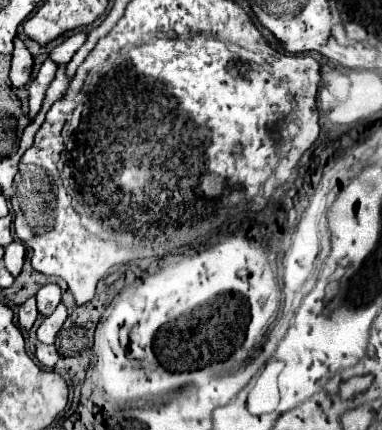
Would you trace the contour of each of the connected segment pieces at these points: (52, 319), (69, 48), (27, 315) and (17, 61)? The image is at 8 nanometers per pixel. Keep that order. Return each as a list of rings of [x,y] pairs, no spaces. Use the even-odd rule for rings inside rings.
[[[61,303],[61,305],[57,305],[57,309],[55,309],[49,317],[45,317],[43,323],[39,325],[39,329],[37,329],[37,339],[39,339],[41,343],[53,343],[57,331],[61,329],[61,325],[63,325],[63,321],[65,321],[65,317],[67,317],[67,311],[65,311],[65,305]]]
[[[83,29],[83,31],[77,31],[77,33],[73,33],[73,35],[69,35],[61,45],[57,45],[53,51],[51,51],[51,55],[49,57],[53,57],[53,61],[55,63],[69,63],[69,59],[75,55],[75,51],[85,43],[85,39],[87,39],[87,31]]]
[[[31,297],[31,299],[27,299],[21,307],[19,307],[19,311],[17,311],[17,321],[19,321],[19,327],[21,329],[31,329],[33,327],[33,323],[35,323],[35,319],[37,319],[37,305],[35,305],[35,297]]]
[[[15,39],[15,51],[13,51],[13,63],[11,63],[11,83],[15,87],[25,87],[31,81],[35,57],[29,53],[23,39]]]

